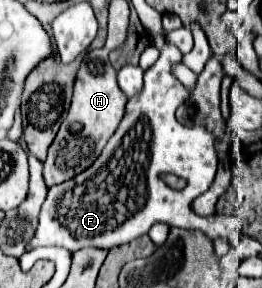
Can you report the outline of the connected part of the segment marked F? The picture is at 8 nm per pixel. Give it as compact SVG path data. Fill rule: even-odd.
M153 35L153 45L161 51L161 55L159 55L157 63L145 71L143 93L139 93L139 97L129 99L127 109L125 109L125 117L123 117L119 129L109 139L109 145L103 149L103 153L95 161L95 165L91 165L91 169L79 173L77 177L73 177L65 183L53 185L49 189L49 195L43 203L43 209L39 215L39 225L37 225L37 231L35 231L35 237L29 245L29 249L41 247L41 245L63 247L67 251L77 251L83 247L111 249L115 245L123 245L123 243L129 243L129 241L145 235L151 229L151 225L157 221L167 223L169 227L199 229L199 231L207 233L207 237L211 237L211 239L227 237L231 243L231 235L237 233L233 229L233 215L217 215L215 213L209 217L199 217L191 211L191 201L197 195L205 193L205 189L209 189L213 179L215 179L215 173L217 173L217 147L215 147L217 137L203 125L185 127L175 119L175 109L191 97L189 89L183 83L179 83L179 79L171 71L173 65L183 61L183 53L179 49L173 49L173 45L167 45L163 35ZM165 171L187 179L189 181L187 187L181 191L167 187L159 179L159 173L165 173Z

